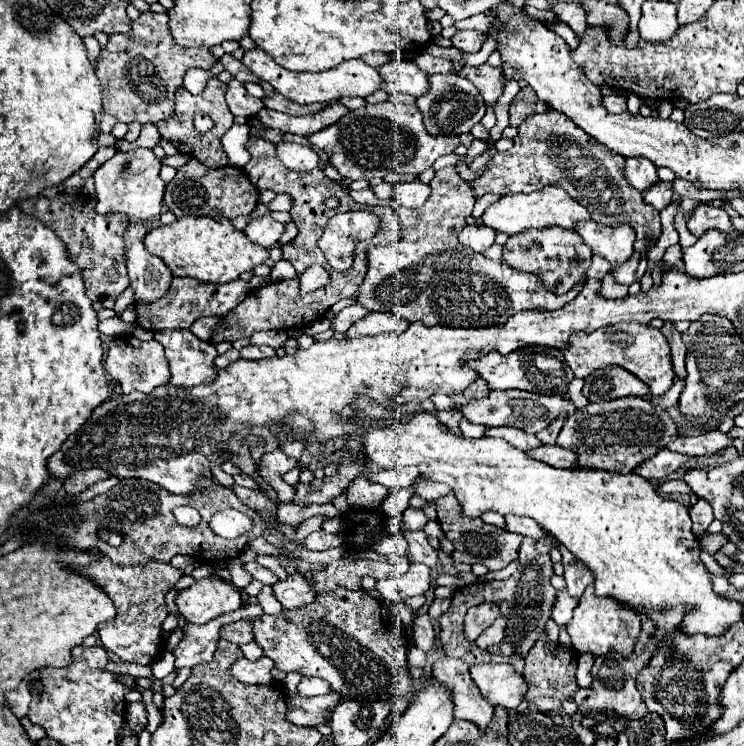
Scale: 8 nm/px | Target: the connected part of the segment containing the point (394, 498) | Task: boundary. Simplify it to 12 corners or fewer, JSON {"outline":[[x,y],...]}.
{"outline":[[416,483],[390,494],[382,503],[387,517],[403,517]]}

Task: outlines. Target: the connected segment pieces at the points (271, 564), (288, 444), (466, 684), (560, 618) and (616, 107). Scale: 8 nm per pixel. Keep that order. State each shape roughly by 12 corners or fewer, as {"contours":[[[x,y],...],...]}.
{"contours":[[[257,555],[255,560],[278,576],[286,579],[287,573],[275,557]],[[280,441],[280,449],[300,459],[304,451],[302,441]],[[438,657],[432,675],[456,697],[456,719],[486,729],[492,705],[484,701],[468,669],[454,657]],[[566,589],[556,591],[552,619],[566,625],[578,599],[570,597]],[[622,93],[604,97],[608,113],[624,113],[626,97]]]}

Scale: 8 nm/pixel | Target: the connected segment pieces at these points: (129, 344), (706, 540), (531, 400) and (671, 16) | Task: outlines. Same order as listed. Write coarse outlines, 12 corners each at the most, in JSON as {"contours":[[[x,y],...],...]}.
{"contours":[[[110,341],[106,371],[124,393],[168,385],[158,341]],[[722,533],[700,537],[702,547],[708,553],[720,551],[728,539]],[[490,391],[462,407],[470,423],[538,433],[576,413],[564,395]],[[646,1],[638,21],[640,37],[668,41],[678,29],[676,5]]]}

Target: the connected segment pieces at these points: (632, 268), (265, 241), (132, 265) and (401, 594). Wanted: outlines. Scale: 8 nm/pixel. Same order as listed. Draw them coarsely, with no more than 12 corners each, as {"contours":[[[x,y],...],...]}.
{"contours":[[[634,252],[629,261],[617,267],[614,278],[626,285],[636,281],[641,255]],[[270,213],[252,219],[244,233],[250,241],[270,249],[286,225]],[[148,229],[124,231],[128,277],[136,303],[168,293],[172,273],[142,243]],[[412,563],[400,577],[376,581],[390,601],[406,601],[430,589],[430,569]]]}

